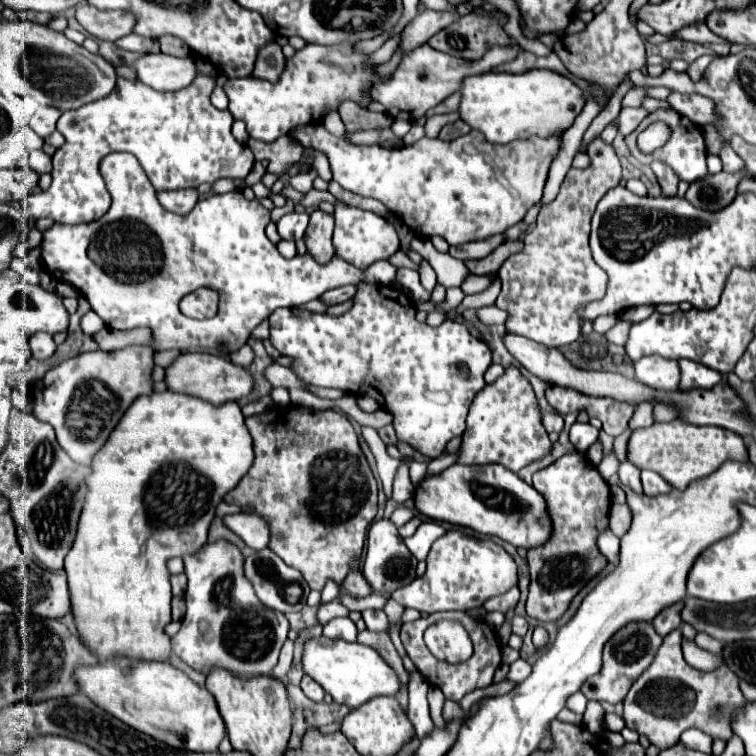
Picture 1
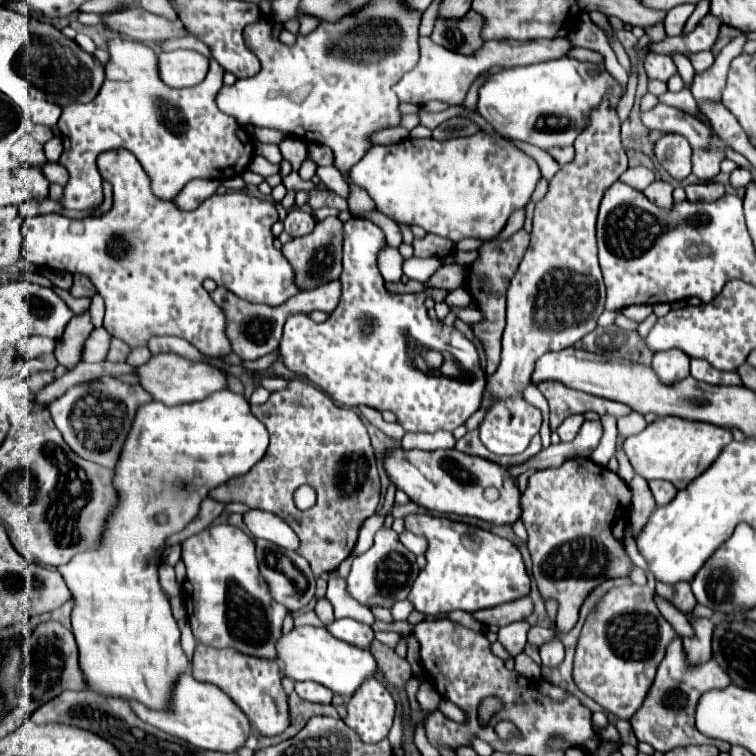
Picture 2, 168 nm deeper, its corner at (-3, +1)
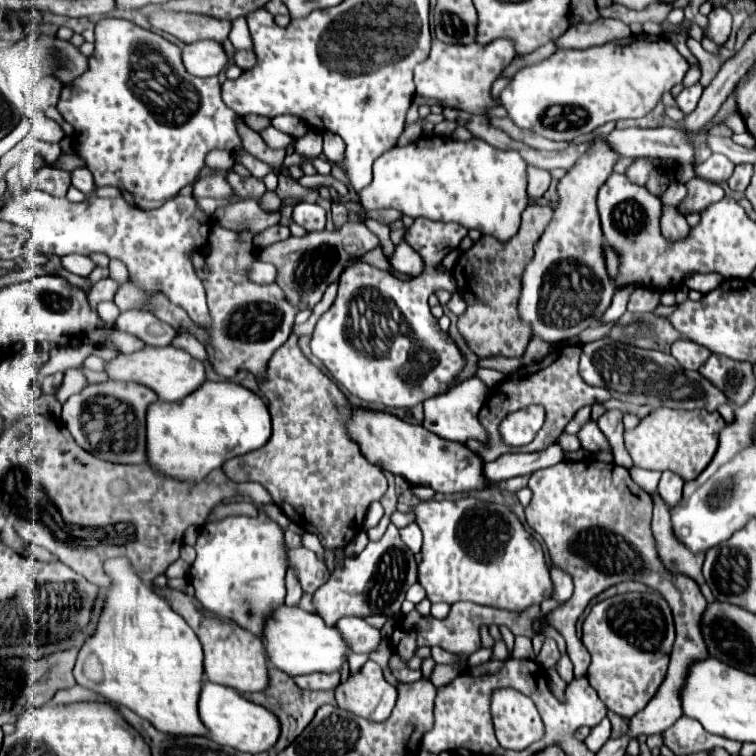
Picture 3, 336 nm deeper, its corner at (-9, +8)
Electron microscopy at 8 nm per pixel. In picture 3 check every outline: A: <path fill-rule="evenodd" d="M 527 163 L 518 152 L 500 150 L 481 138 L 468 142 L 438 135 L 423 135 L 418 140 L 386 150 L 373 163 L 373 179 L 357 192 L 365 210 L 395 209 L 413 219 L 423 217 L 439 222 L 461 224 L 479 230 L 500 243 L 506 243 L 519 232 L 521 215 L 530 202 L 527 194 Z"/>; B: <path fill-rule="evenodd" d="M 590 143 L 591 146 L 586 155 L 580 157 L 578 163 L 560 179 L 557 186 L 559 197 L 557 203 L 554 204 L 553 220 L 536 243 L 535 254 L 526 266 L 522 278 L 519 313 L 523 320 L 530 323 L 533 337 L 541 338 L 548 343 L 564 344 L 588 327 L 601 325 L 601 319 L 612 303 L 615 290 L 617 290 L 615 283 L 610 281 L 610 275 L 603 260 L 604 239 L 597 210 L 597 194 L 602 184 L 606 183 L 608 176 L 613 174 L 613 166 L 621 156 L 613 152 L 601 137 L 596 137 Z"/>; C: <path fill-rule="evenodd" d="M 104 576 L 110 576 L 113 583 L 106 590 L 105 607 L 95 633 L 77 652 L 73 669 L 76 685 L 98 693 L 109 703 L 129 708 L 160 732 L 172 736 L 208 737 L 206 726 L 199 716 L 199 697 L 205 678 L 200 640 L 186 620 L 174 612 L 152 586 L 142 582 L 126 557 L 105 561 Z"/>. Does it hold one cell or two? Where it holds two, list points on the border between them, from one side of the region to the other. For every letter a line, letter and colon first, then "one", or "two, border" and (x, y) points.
A: one
B: one
C: one

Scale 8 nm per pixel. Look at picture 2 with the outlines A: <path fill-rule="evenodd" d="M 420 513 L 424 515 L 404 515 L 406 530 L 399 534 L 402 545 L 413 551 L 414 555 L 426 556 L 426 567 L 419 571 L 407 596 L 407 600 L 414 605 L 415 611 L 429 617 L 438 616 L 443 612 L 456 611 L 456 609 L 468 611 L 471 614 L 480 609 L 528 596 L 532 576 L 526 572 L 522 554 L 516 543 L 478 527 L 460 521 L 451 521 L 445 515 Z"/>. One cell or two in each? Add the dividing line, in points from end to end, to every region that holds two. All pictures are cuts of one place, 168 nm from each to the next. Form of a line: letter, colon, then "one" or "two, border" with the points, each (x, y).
A: two, border (406, 530), (420, 533), (425, 538), (427, 541), (425, 554)

